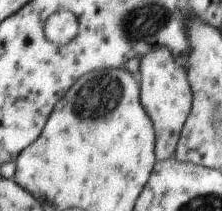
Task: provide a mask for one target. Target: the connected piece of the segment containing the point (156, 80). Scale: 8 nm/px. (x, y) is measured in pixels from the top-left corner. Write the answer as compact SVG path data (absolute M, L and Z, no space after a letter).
M159 45L140 58L139 70L140 102L156 131L155 157L159 161L165 161L174 157L181 130L192 108L193 92L187 79L186 67L177 63L167 47Z

